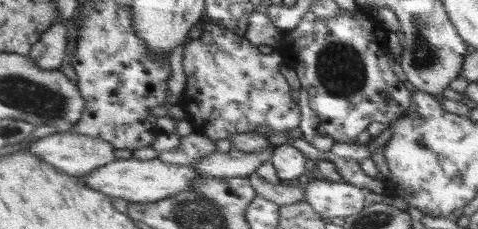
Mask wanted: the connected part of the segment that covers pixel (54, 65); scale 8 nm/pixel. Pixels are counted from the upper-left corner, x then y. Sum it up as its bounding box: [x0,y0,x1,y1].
[31,20,67,72]

